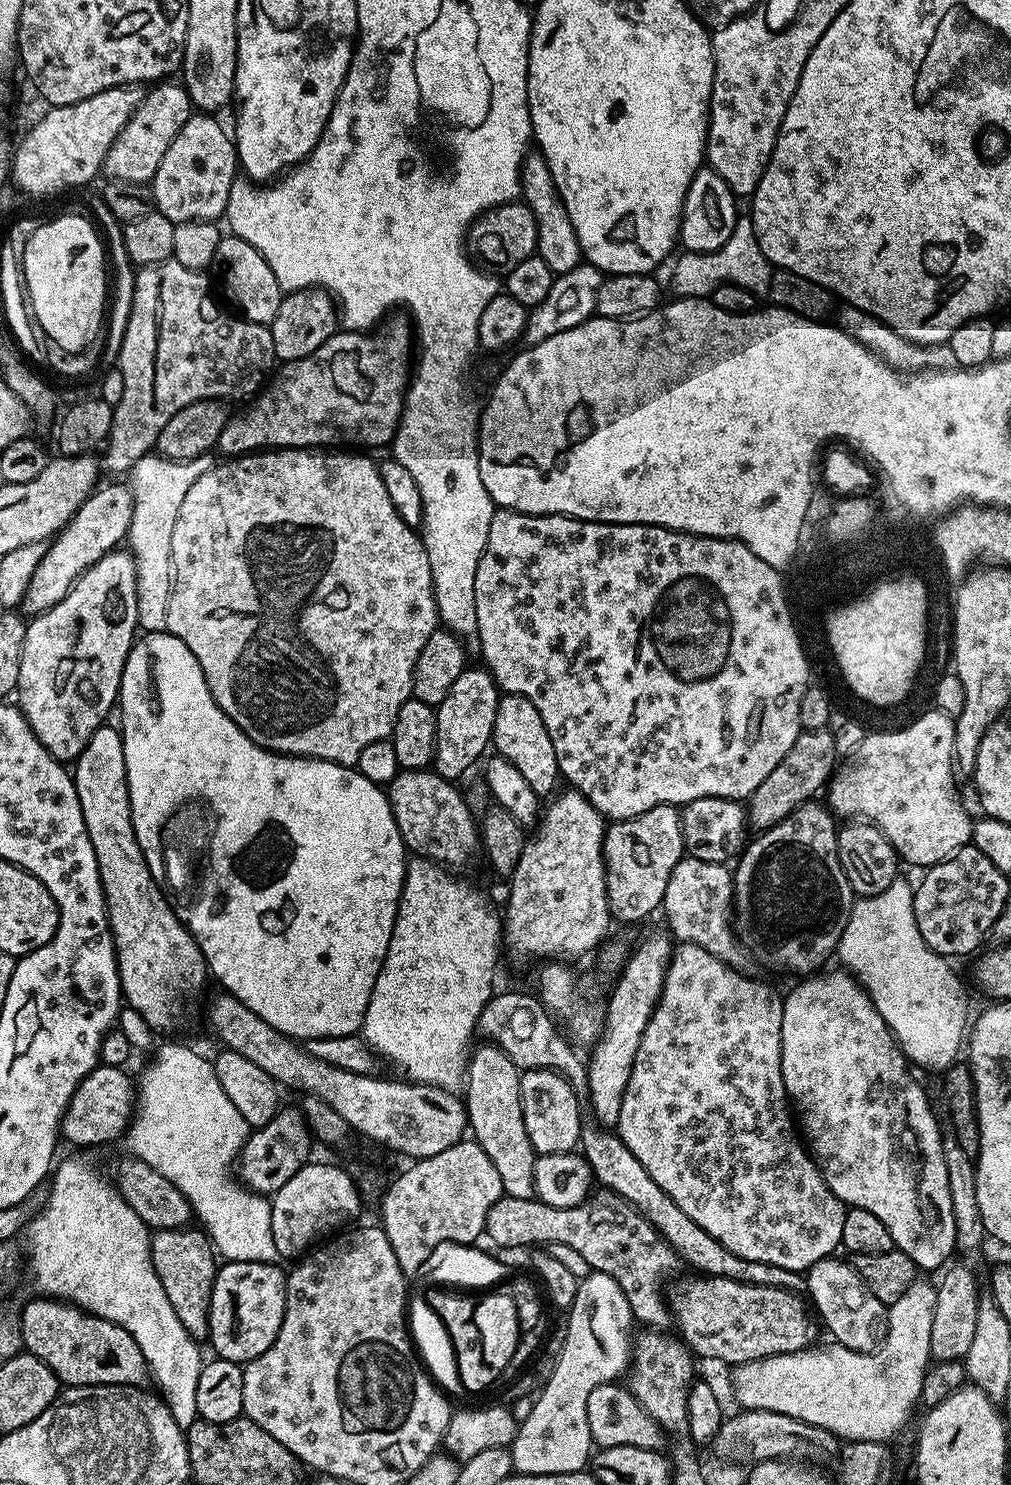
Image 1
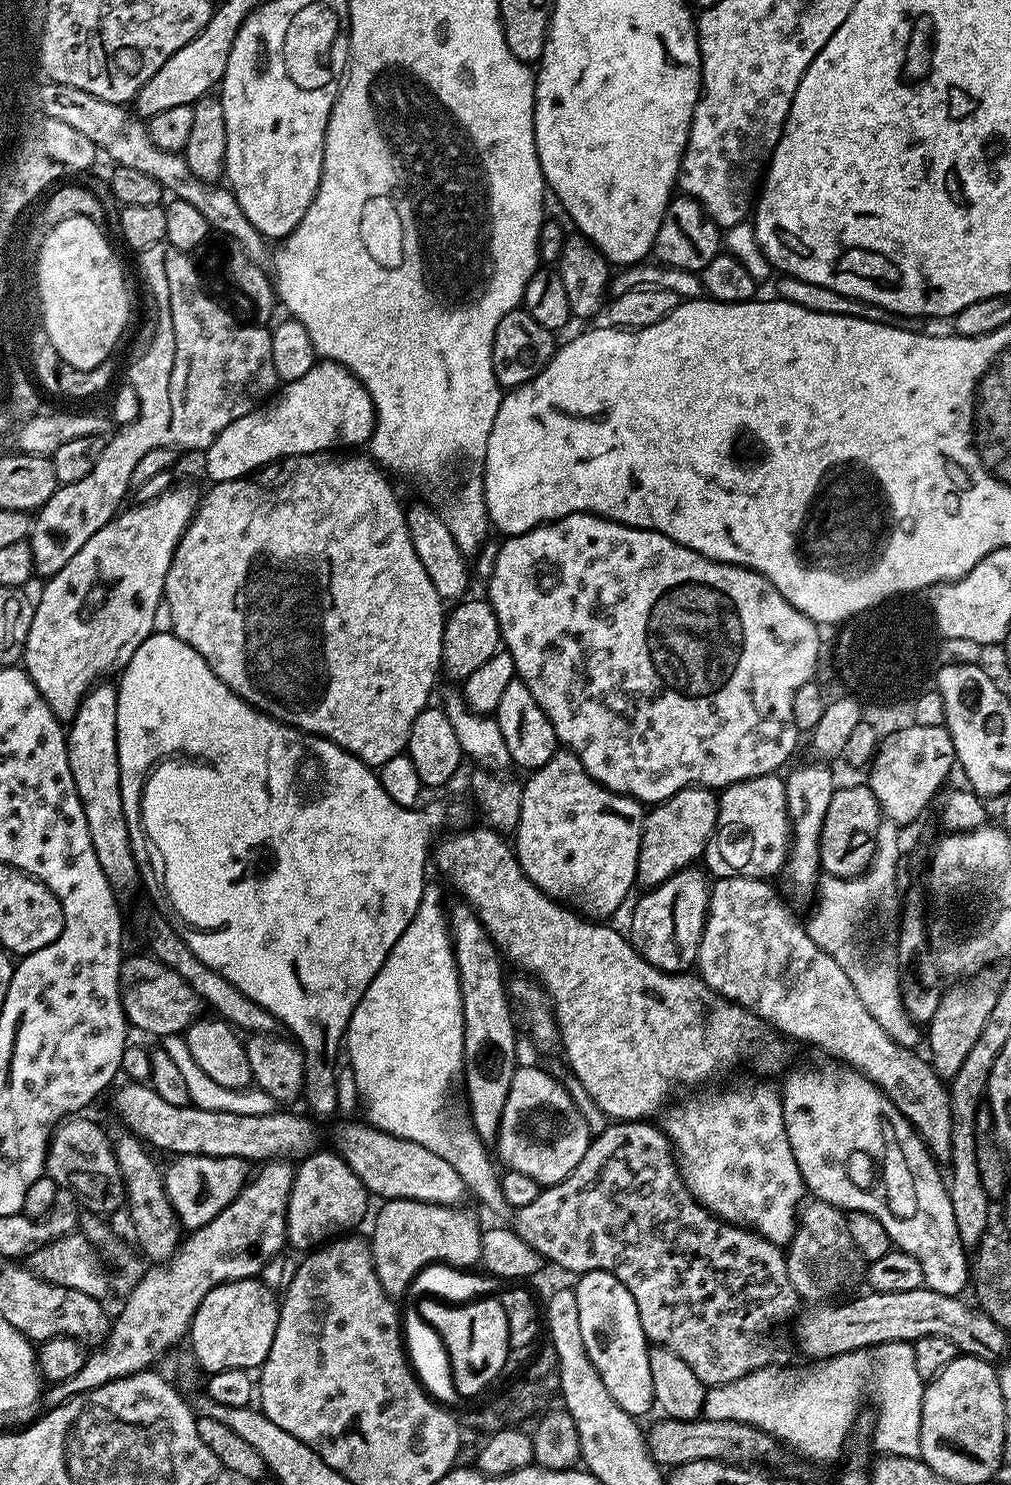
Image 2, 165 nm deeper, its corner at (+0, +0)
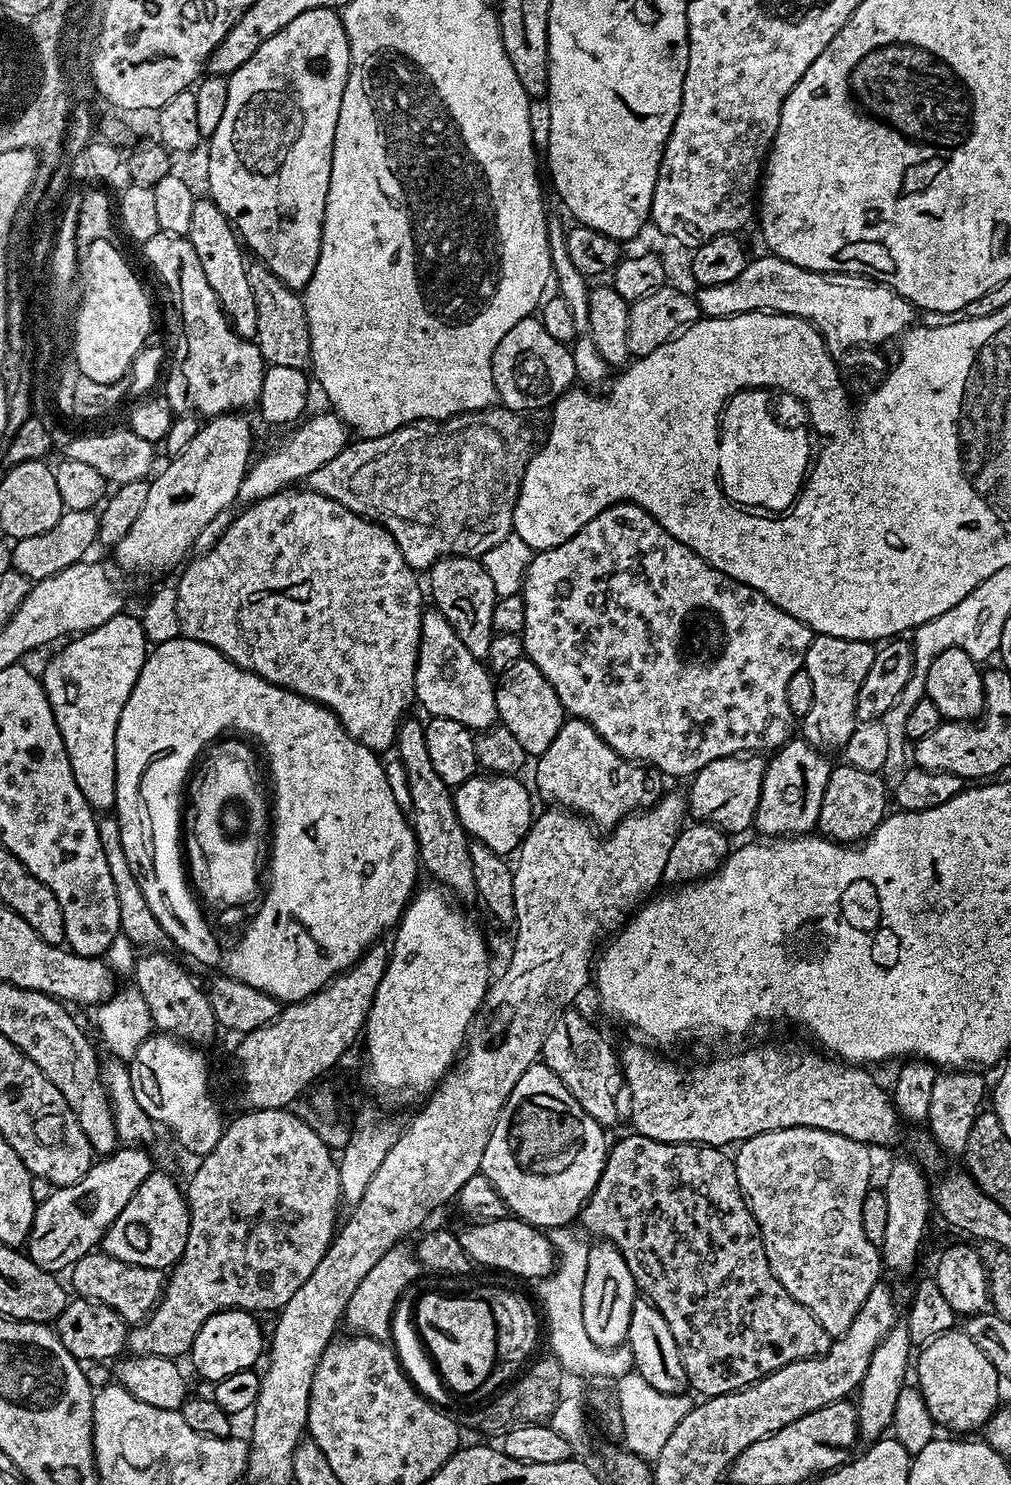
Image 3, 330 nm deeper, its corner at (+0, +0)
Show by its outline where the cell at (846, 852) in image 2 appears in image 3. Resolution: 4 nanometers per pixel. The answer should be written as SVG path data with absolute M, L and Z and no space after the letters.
M847 766L833 767L826 794L822 798L819 835L849 846L863 842L884 820L889 811L888 804L890 808L890 792L884 785L881 773Z

